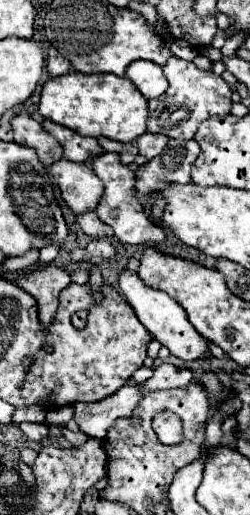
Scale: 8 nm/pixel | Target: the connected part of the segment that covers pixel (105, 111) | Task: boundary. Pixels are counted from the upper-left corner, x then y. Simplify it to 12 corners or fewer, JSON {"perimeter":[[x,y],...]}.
{"perimeter":[[69,72],[39,114],[81,136],[133,142],[147,100],[125,76]]}

